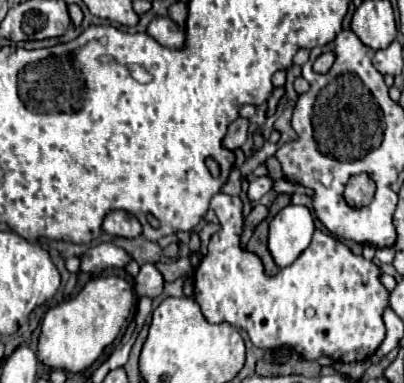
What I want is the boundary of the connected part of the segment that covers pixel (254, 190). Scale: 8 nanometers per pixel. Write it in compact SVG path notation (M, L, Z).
M268 175L252 179L252 181L250 181L250 187L248 187L248 197L250 197L250 201L256 203L262 195L266 195L266 193L272 189L272 185L274 185L274 181L272 181Z

